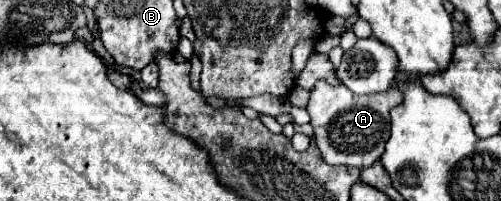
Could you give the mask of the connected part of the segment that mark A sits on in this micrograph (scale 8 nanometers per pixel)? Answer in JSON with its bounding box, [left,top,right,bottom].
[306,80,404,170]

